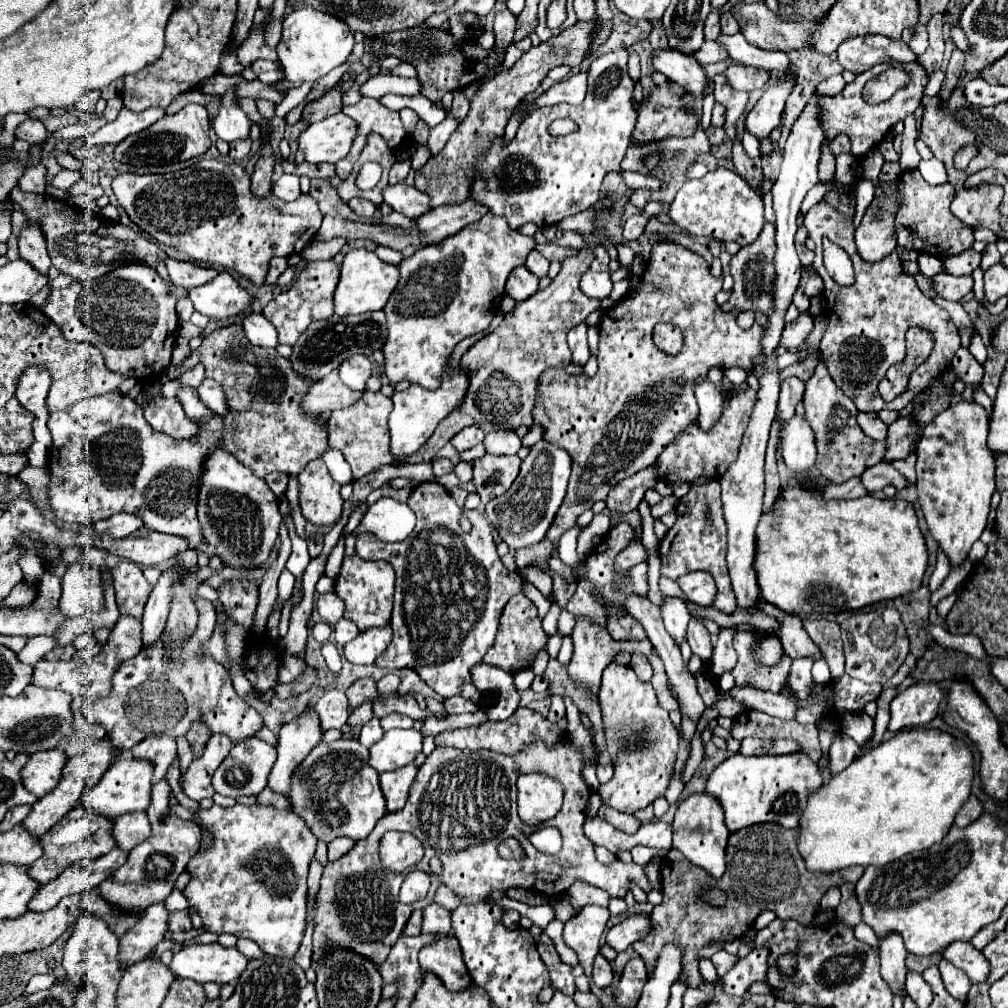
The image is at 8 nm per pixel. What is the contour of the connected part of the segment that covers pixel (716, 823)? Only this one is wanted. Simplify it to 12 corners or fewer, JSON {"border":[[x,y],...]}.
{"border":[[690,794],[674,816],[674,848],[720,878],[728,828],[718,798]]}

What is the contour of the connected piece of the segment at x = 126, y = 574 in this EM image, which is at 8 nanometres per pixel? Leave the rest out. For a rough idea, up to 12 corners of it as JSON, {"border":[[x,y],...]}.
{"border":[[130,560],[114,566],[120,614],[142,618],[150,584]]}

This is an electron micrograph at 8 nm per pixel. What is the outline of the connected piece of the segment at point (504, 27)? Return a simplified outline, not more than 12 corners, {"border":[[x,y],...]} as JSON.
{"border":[[496,14],[494,36],[497,50],[512,44],[516,18]]}

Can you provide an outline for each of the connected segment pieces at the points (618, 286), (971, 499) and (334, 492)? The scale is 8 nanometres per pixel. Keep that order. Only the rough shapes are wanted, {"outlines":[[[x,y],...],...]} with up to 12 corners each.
{"outlines":[[[634,275],[614,283],[608,298],[618,301],[626,294]],[[938,414],[918,442],[930,534],[958,568],[994,494],[988,416]],[[324,462],[298,474],[302,514],[316,528],[342,518],[344,500]]]}

